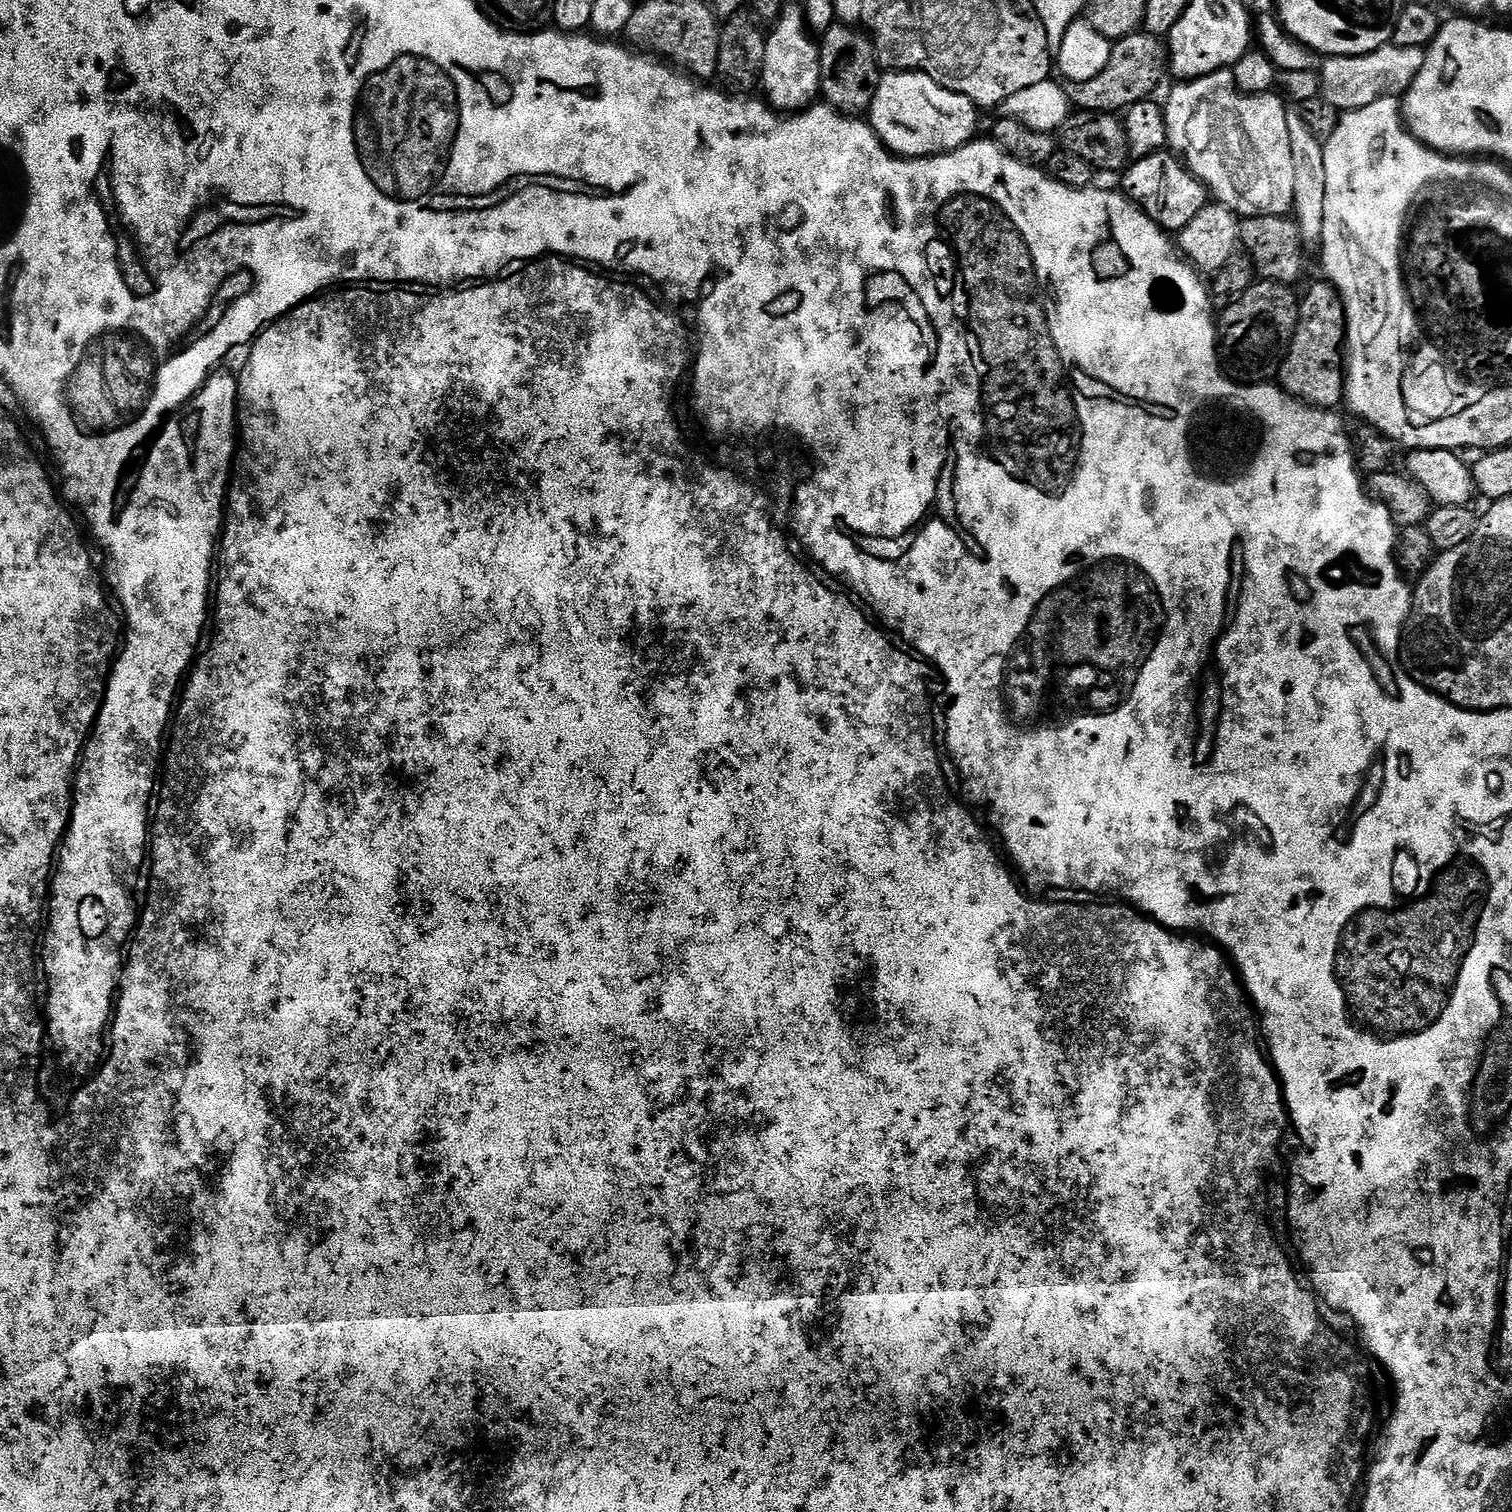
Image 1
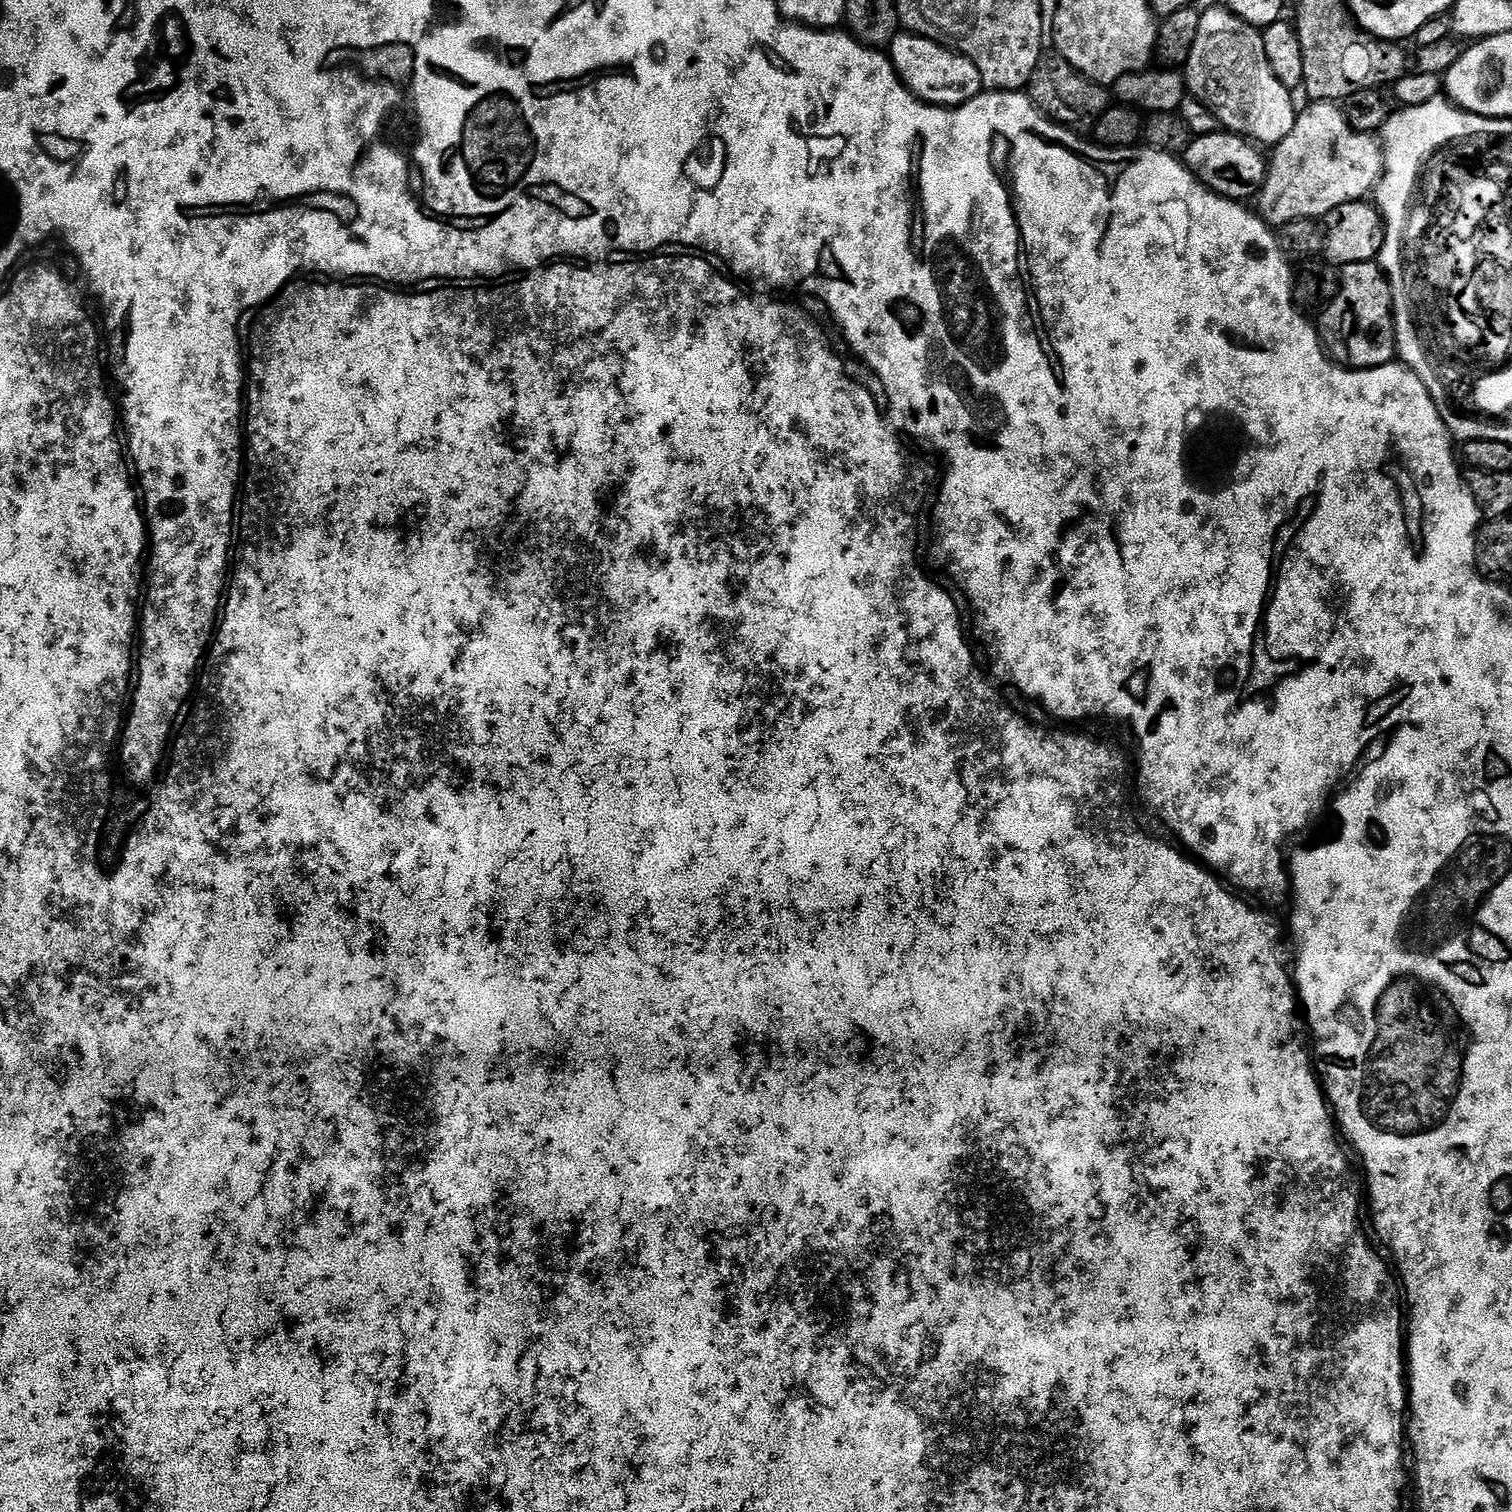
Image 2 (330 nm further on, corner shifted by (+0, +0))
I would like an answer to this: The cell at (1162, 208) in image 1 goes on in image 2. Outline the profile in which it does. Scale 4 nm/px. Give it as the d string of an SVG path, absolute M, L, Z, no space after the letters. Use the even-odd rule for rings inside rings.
M1221 130L1193 138L1182 154L1182 163L1211 192L1227 200L1248 202L1251 196L1253 199L1259 193L1268 176L1268 160L1260 152L1263 151L1252 141L1237 136L1235 132Z

